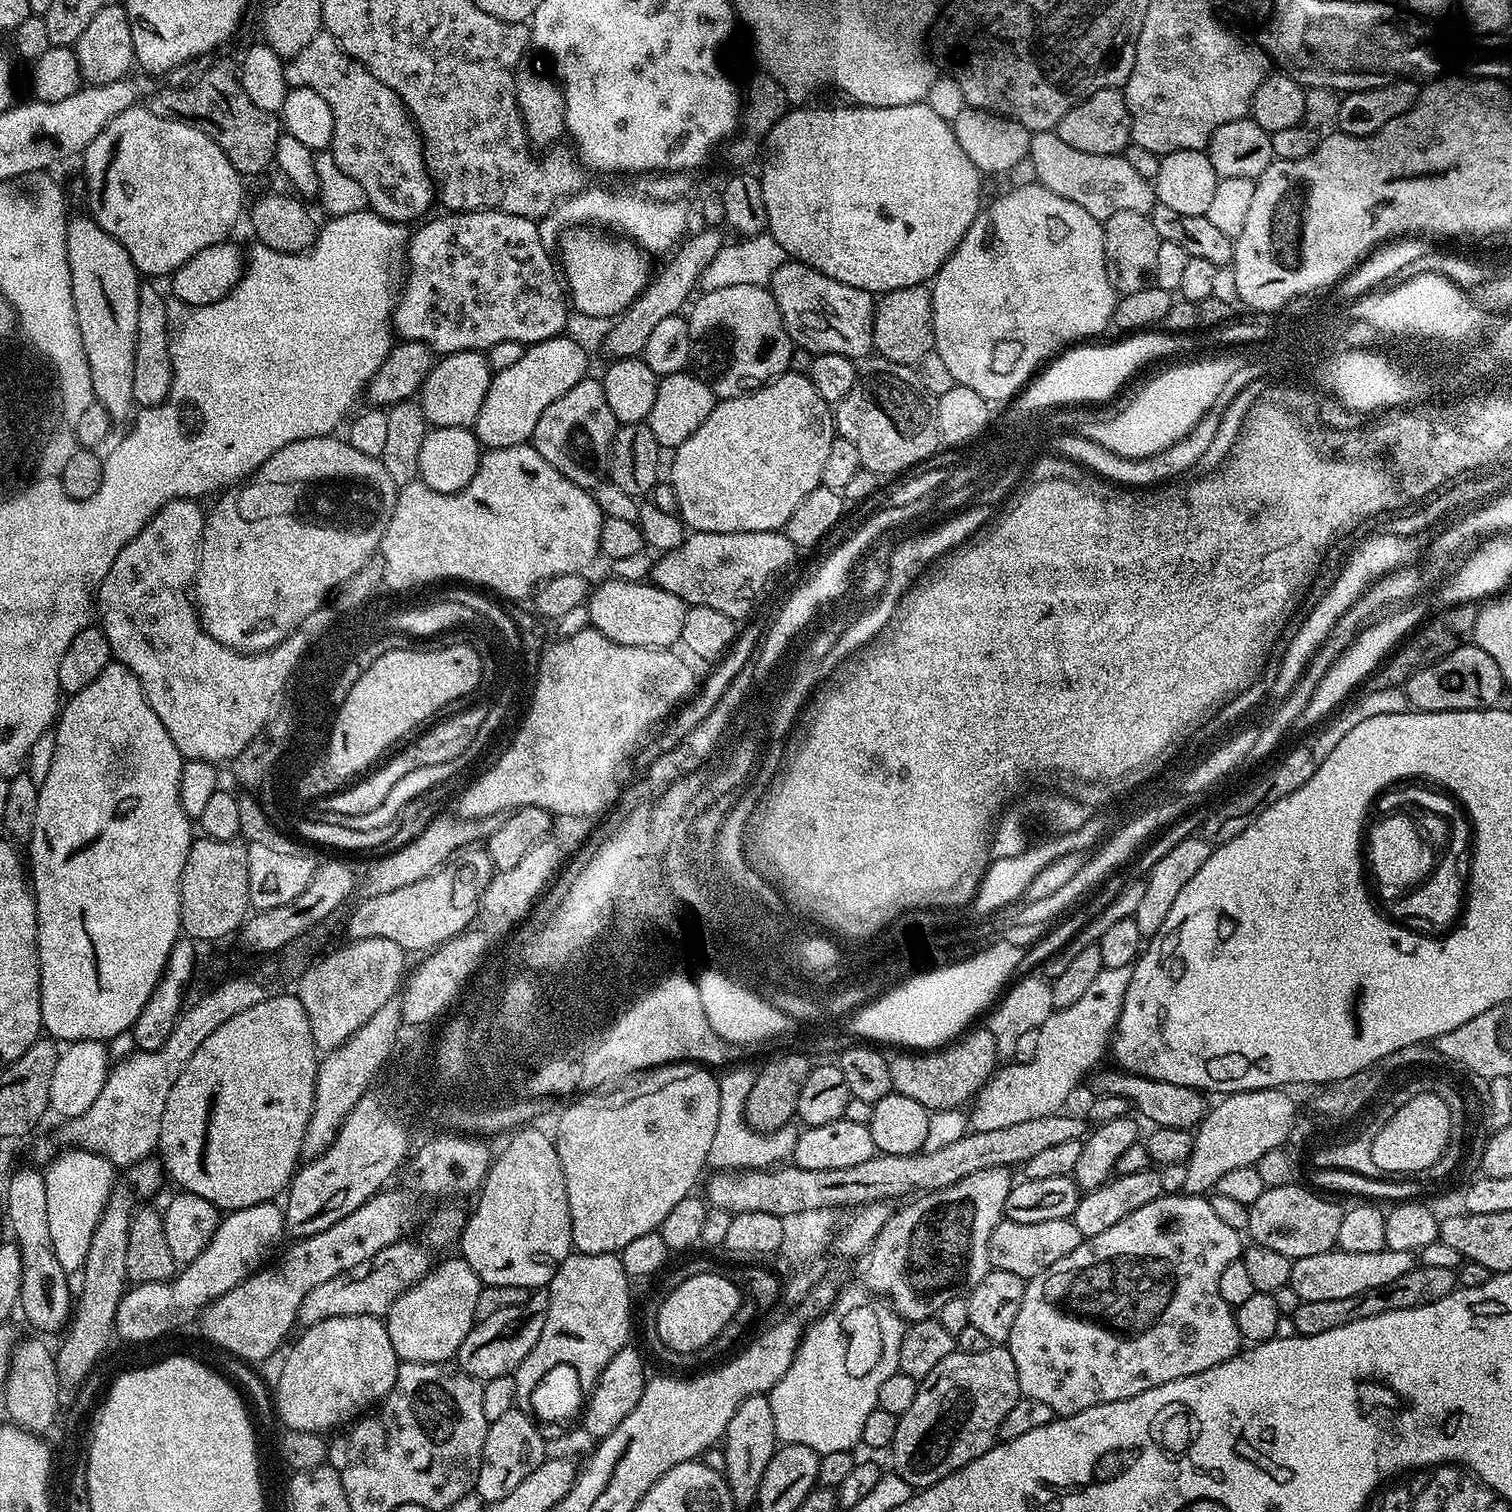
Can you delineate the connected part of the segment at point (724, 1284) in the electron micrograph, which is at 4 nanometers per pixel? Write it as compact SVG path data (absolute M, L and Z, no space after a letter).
M719 1271L708 1274L698 1274L697 1277L688 1278L682 1286L669 1294L668 1297L659 1301L660 1309L656 1312L656 1336L672 1352L700 1352L704 1347L711 1345L716 1339L716 1335L734 1318L738 1306L742 1303L742 1292L728 1274L719 1276Z

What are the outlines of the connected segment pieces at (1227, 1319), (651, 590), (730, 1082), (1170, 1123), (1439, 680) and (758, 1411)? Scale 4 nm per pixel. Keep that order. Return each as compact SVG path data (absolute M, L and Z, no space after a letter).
M1165 1194L1154 1198L1154 1202L1146 1202L1146 1206L1134 1210L1134 1214L1126 1214L1126 1218L1122 1218L1122 1222L1117 1222L1115 1226L1110 1226L1110 1230L1102 1230L1102 1234L1081 1239L1078 1250L1066 1254L1066 1258L1054 1262L1054 1266L1042 1270L1042 1274L1038 1274L1024 1285L1022 1307L1018 1310L1018 1318L1014 1318L1014 1327L1010 1329L1006 1341L1010 1358L1014 1358L1014 1370L1018 1370L1021 1393L1047 1402L1057 1417L1073 1416L1090 1406L1102 1406L1134 1398L1166 1382L1174 1382L1190 1374L1202 1374L1202 1370L1210 1370L1210 1366L1218 1366L1229 1360L1241 1351L1242 1337L1236 1325L1235 1311L1224 1301L1222 1294L1218 1294L1218 1278L1222 1278L1222 1270L1226 1270L1230 1262L1241 1259L1240 1239L1241 1233L1226 1226L1226 1222L1222 1222L1222 1218L1214 1214L1211 1199L1203 1195L1185 1194Z
M608 580L591 589L586 603L592 619L591 627L622 646L671 649L680 644L682 622L688 608L674 594L652 582L635 584L632 580Z
M733 1067L731 1070L725 1071L728 1072L725 1076L719 1077L718 1127L714 1130L714 1139L710 1141L707 1163L707 1167L712 1170L731 1168L736 1170L768 1170L777 1162L787 1161L796 1145L798 1132L795 1127L781 1126L771 1130L757 1130L748 1123L744 1103L754 1086L757 1073L740 1067Z
M1123 1070L1116 1072L1097 1071L1091 1077L1093 1093L1096 1096L1125 1096L1131 1101L1133 1109L1141 1112L1151 1123L1158 1128L1187 1128L1195 1129L1209 1111L1210 1104L1204 1101L1205 1093L1199 1088L1178 1086L1174 1082L1152 1080L1148 1076L1129 1074Z
M1465 642L1458 650L1446 654L1446 658L1426 666L1426 670L1418 670L1402 689L1409 705L1417 712L1465 712L1497 707L1506 685L1498 662L1477 644Z
M767 1395L746 1398L746 1402L742 1402L738 1410L734 1410L734 1418L730 1418L722 1437L723 1444L722 1475L728 1481L728 1488L732 1491L732 1502L740 1510L753 1507L758 1498L758 1486L762 1482L762 1474L766 1474L766 1466L778 1447L774 1410L770 1410Z

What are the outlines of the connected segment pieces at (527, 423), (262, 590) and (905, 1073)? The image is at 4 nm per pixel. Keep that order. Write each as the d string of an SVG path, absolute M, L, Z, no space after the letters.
M568 334L527 345L522 358L506 370L495 373L490 390L486 390L486 399L482 401L482 410L478 410L474 425L481 445L490 449L529 443L534 426L538 426L538 418L546 414L546 406L550 406L550 402L558 402L566 390L578 386L578 382L588 375L588 352Z
M335 435L331 436L315 436L314 438L306 438L305 440L299 440L298 442L290 442L290 446L282 446L282 450L278 450L270 459L266 462L262 462L262 466L256 472L253 472L247 480L219 493L218 499L220 500L216 504L216 509L213 512L209 511L207 513L204 522L204 531L202 533L202 539L200 541L200 551L198 553L198 571L194 577L194 603L198 609L198 615L200 617L200 624L206 630L206 634L210 634L210 638L214 638L218 642L222 642L222 646L230 646L236 652L265 652L270 650L274 646L278 646L282 643L285 638L291 636L293 632L297 631L307 621L309 618L315 617L317 614L315 612L320 612L322 605L319 604L317 600L312 600L316 596L304 596L304 602L298 600L298 594L294 590L326 590L326 595L331 597L335 593L336 589L340 587L341 584L346 582L346 578L350 578L350 574L354 574L359 568L365 567L369 563L367 561L371 556L375 557L377 555L380 543L384 537L384 531L386 526L390 522L390 514L394 510L396 505L396 493L398 487L395 482L391 480L390 474L386 472L386 467L384 467L383 462L380 458L375 456L367 456L366 454L360 453L358 450L354 450L354 446L348 444L347 439L340 438L336 440Z
M986 1026L975 1028L935 1050L924 1050L919 1054L908 1050L903 1053L905 1056L893 1055L888 1061L892 1091L914 1098L914 1102L922 1102L929 1113L963 1109L978 1095L998 1067L994 1034Z

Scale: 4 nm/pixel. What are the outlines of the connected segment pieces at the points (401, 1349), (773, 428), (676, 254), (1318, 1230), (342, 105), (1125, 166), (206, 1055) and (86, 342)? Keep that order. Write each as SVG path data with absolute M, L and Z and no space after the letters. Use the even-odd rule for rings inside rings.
M463 1258L444 1260L435 1265L414 1286L410 1286L394 1302L388 1311L386 1327L390 1334L390 1346L394 1346L397 1361L410 1364L444 1364L455 1357L462 1346L466 1334L474 1323L474 1306L481 1290L480 1279Z
M789 371L787 374L777 376L775 380L767 383L756 391L742 396L735 396L733 400L721 400L717 403L716 409L671 453L672 456L672 477L670 483L674 494L678 494L678 506L680 507L679 517L692 532L775 532L783 529L785 522L794 514L794 506L810 494L810 490L821 487L822 465L826 462L827 454L834 439L834 412L827 402L814 390L811 380L807 375Z
M703 227L701 231L692 236L685 237L677 248L671 253L672 258L666 266L649 281L640 297L631 303L630 307L614 322L614 328L604 340L604 348L615 359L633 359L639 357L650 338L651 331L662 322L663 318L677 315L680 309L693 295L693 288L697 287L700 277L706 267L715 263L718 250L726 238L722 236L719 227Z
M1297 1182L1290 1186L1265 1188L1262 1198L1250 1205L1246 1232L1252 1235L1252 1244L1266 1246L1266 1250L1278 1250L1278 1254L1286 1254L1293 1261L1336 1248L1341 1209L1323 1200L1325 1197L1319 1191L1302 1185Z
M323 30L302 47L294 57L294 64L300 75L299 83L326 98L326 106L330 106L330 114L334 116L330 151L342 172L364 189L367 207L382 218L405 226L411 225L411 220L427 217L438 189L428 172L420 129L397 92L378 82L366 66L345 54L334 37Z
M1055 131L1035 133L1028 147L1027 159L1030 164L1032 160L1032 172L1036 175L1033 177L1046 186L1046 190L1054 190L1054 194L1078 202L1086 214L1101 222L1110 218L1110 214L1118 214L1118 210L1134 210L1143 216L1149 215L1158 202L1153 181L1137 174L1123 155L1086 154L1074 150L1074 146L1066 146Z
M281 994L271 996L258 1006L250 1006L250 1010L242 1010L242 1014L234 1018L226 1018L198 1050L194 1050L194 1058L186 1062L186 1070L178 1074L178 1082L174 1082L174 1090L170 1090L170 1098L166 1098L166 1110L162 1114L162 1130L160 1131L159 1155L164 1155L162 1168L172 1180L183 1191L190 1194L198 1194L198 1198L206 1198L215 1208L223 1210L225 1213L237 1212L250 1206L267 1204L277 1199L276 1195L283 1193L288 1185L292 1183L292 1177L296 1175L298 1165L302 1160L302 1149L304 1147L304 1132L308 1129L308 1118L312 1114L312 1099L316 1096L316 1069L318 1067L318 1049L314 1042L314 1034L310 1030L310 1018L306 1018L306 1010L302 1006L299 995ZM250 1036L257 1041L254 1048L260 1060L256 1061L254 1054L250 1050L248 1042Z
M73 215L67 221L67 232L70 290L96 395L95 403L102 405L109 417L124 416L134 408L135 344L142 276L136 271L130 254L126 254L122 245L106 234L106 230L102 230L91 215Z

